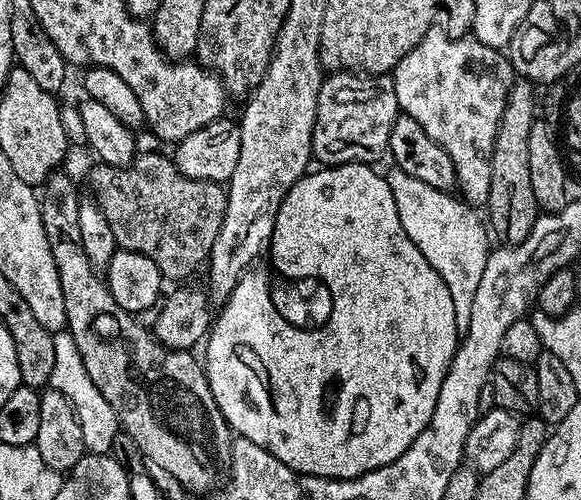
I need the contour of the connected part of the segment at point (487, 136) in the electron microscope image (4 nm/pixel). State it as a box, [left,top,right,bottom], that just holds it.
[393,28,517,208]

